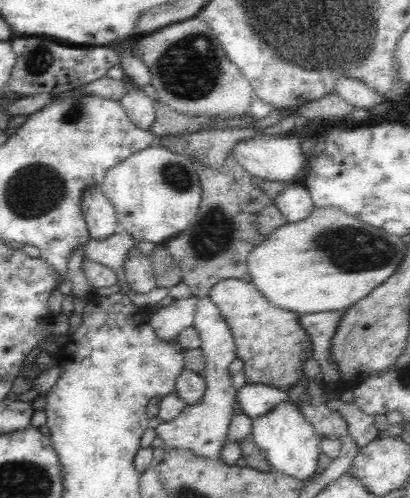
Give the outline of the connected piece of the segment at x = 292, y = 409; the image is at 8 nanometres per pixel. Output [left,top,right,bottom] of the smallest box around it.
[249,400,321,482]

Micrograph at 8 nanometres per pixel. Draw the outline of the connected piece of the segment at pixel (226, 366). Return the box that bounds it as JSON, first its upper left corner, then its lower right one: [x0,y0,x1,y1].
[156,296,238,460]

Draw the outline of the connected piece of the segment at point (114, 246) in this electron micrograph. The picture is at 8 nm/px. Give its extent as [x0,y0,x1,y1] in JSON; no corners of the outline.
[82,230,136,294]

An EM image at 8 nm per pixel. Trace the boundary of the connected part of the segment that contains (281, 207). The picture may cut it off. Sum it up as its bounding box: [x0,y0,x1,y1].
[273,184,314,223]

